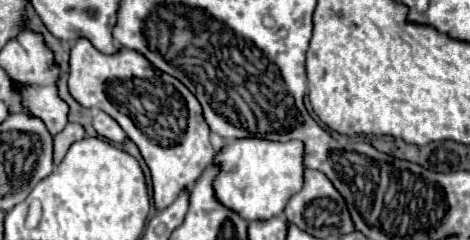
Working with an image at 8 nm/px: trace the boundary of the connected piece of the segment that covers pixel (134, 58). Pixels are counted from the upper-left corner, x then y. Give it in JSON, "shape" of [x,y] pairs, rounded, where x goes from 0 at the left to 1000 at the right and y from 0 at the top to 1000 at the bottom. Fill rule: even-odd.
{"shape":[[[164,163],[151,196],[147,271],[147,388],[155,413],[181,446],[206,446],[236,479],[296,613],[321,704],[330,863],[343,879],[360,863],[385,796],[402,796],[428,713],[457,654],[457,621],[445,588],[445,521],[432,496],[428,438],[415,396],[372,321],[343,304],[317,271],[300,221],[279,204],[223,229],[206,213],[189,163]]]}

